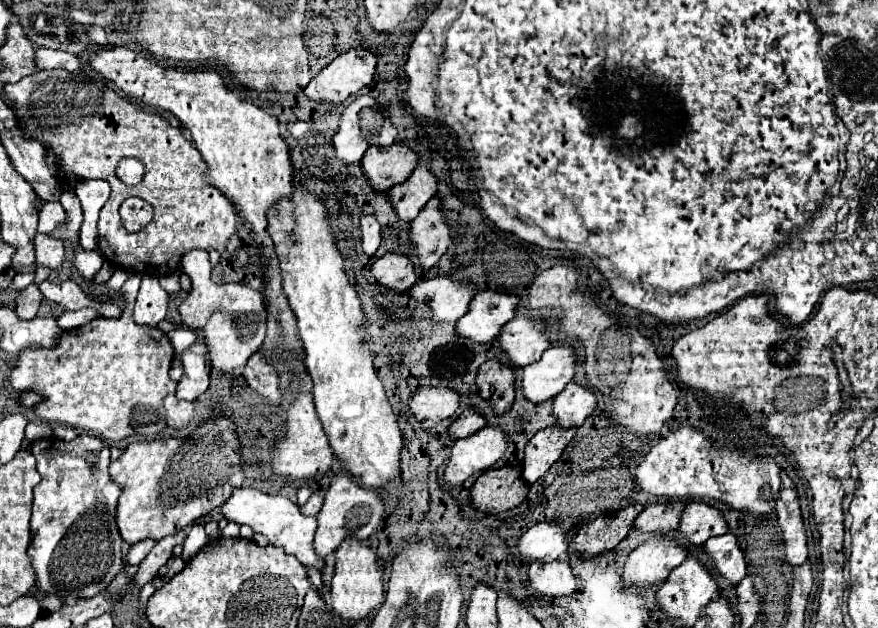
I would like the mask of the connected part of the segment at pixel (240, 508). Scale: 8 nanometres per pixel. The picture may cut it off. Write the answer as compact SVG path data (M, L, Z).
M239 487L239 489L233 489L229 499L225 499L225 503L221 505L221 513L227 521L233 521L237 525L249 525L253 531L267 535L271 545L283 547L287 553L295 555L305 567L315 567L319 571L323 569L325 561L317 557L313 551L313 535L317 529L317 521L315 517L301 515L299 507L291 503L287 497L273 497L259 489Z

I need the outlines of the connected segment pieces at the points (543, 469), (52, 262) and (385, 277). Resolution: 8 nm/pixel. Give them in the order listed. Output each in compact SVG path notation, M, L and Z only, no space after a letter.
M547 427L535 433L527 447L521 461L521 477L525 483L535 483L539 477L547 473L547 469L561 457L565 445L575 435L575 427L561 429L561 427Z
M37 235L35 237L35 255L37 255L37 265L49 267L49 269L57 269L63 261L63 243L53 239L53 237L45 237L45 235Z
M387 253L385 257L377 259L371 267L371 275L377 279L379 285L395 293L407 291L417 281L413 263L405 255L397 253Z

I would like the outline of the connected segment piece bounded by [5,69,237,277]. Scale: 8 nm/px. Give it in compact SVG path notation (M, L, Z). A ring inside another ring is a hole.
M53 69L53 71L41 71L35 75L29 75L21 79L19 83L7 83L5 85L5 95L7 99L15 105L15 115L17 115L17 127L25 135L25 139L35 139L43 147L49 147L53 155L57 155L57 165L61 175L77 175L79 181L89 181L89 179L107 179L111 183L111 197L101 209L99 223L97 223L97 249L101 255L111 263L119 265L119 269L129 271L129 273L153 273L157 277L175 273L181 269L181 259L187 251L191 249L215 249L219 253L225 251L231 235L237 229L237 213L235 207L229 205L229 199L221 195L215 187L203 181L203 171L205 163L201 161L201 155L197 147L193 147L193 141L189 141L179 127L173 127L167 119L159 117L157 113L143 111L137 103L121 97L117 91L113 91L105 79L93 79L89 73L83 69L79 73L69 73L65 69ZM133 157L133 159L151 159L145 165L145 175L141 183L129 187L125 185L117 175L115 167L121 159ZM129 195L145 199L153 211L155 217L151 222L137 231L137 233L127 233L119 221L119 205L123 199Z

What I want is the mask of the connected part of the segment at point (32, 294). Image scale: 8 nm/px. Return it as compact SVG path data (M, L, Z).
M33 283L25 291L19 291L17 293L17 309L15 309L17 317L25 319L25 321L31 319L31 317L35 317L41 299L43 299L43 295L41 295L39 287L33 285Z

